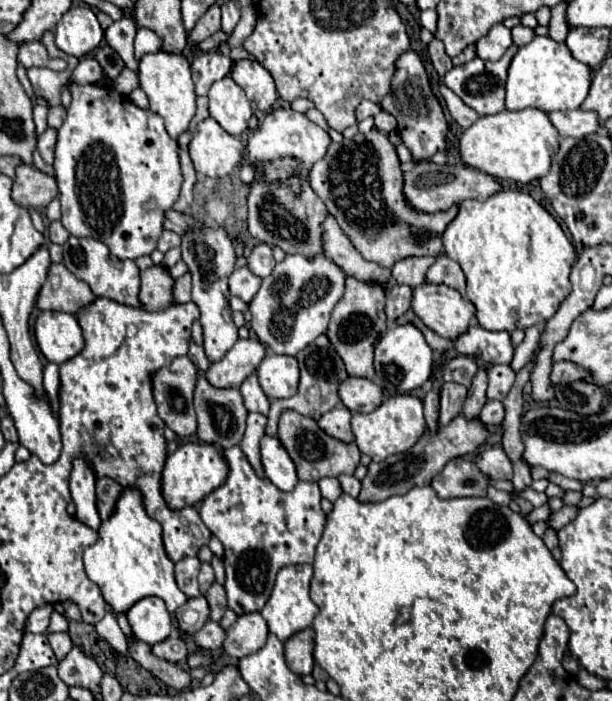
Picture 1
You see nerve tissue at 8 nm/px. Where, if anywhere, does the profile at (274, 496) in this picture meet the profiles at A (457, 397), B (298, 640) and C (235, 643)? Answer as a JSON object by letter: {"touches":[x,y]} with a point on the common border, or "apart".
{"A":"apart","B":"apart","C":{"touches":[248,612]}}

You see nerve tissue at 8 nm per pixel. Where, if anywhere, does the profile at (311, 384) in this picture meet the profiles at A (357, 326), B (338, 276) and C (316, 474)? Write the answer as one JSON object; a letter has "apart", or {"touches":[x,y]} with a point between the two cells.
{"A":{"touches":[337,353]},"B":{"touches":[309,344]},"C":{"touches":[295,412]}}

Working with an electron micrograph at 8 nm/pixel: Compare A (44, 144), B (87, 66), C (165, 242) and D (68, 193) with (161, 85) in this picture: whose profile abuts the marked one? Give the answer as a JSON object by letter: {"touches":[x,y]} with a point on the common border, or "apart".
{"A":"apart","B":"apart","C":"apart","D":{"touches":[163,122]}}

